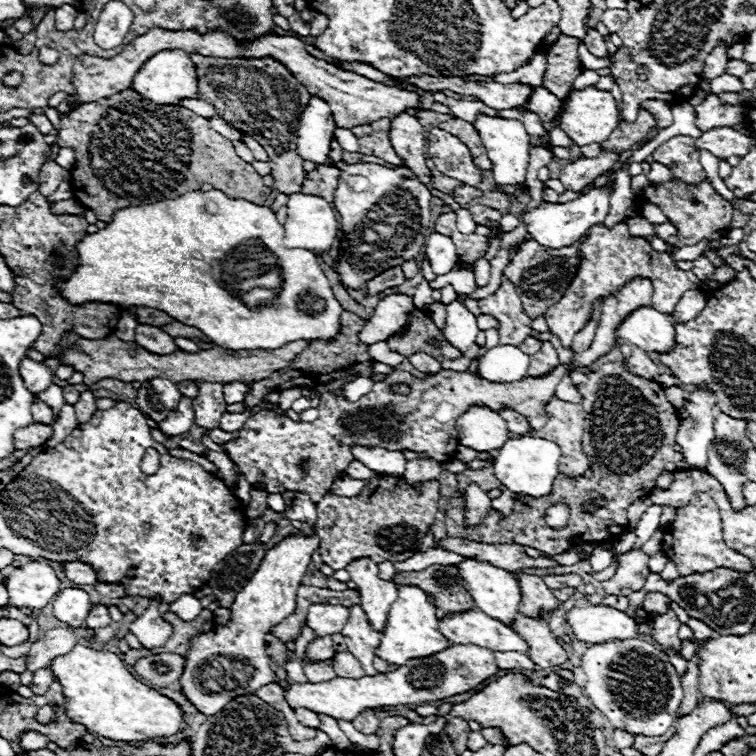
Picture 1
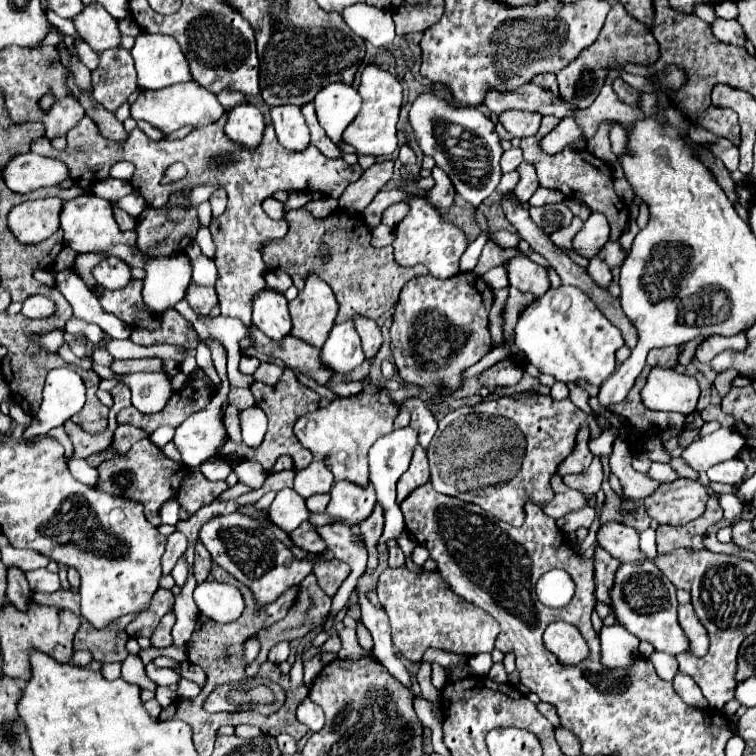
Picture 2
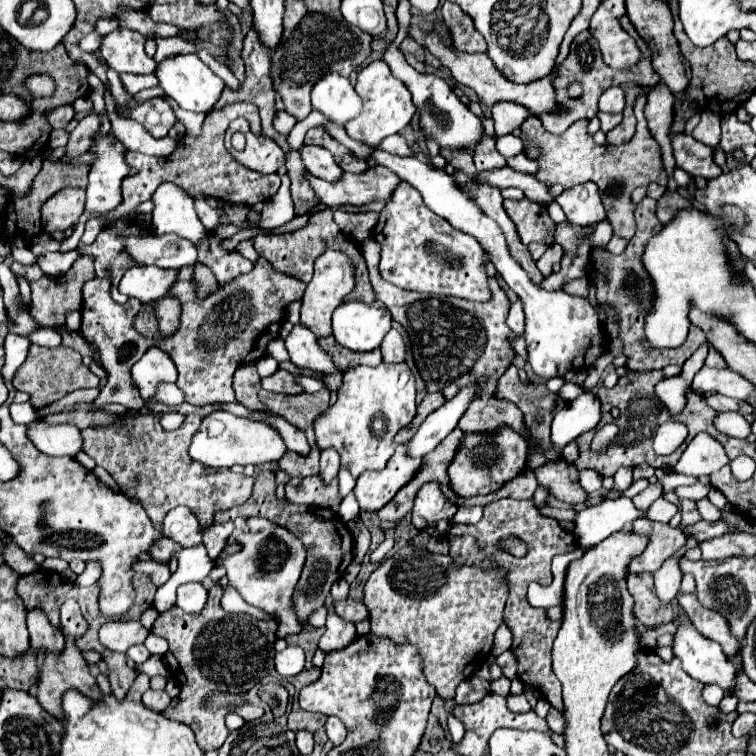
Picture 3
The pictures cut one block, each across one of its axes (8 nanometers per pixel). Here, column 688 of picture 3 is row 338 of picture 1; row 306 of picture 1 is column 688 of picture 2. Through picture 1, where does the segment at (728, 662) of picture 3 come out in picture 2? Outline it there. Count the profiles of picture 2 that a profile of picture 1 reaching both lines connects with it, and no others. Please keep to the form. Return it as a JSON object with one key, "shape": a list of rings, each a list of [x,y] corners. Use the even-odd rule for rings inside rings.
{"shape":[[[638,560],[636,564],[622,564],[616,572],[616,582],[610,592],[612,596],[612,610],[618,622],[638,636],[640,640],[648,640],[656,650],[666,654],[682,654],[690,650],[690,642],[684,630],[678,624],[678,600],[676,588],[672,582],[654,566],[652,560]]]}

